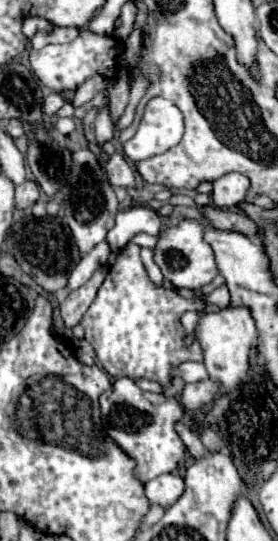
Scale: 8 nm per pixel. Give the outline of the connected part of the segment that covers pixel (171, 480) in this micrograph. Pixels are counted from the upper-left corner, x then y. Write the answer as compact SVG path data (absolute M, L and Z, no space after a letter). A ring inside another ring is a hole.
M164 473L164 475L158 475L156 479L148 481L144 485L144 489L146 489L146 497L152 505L156 503L162 507L170 507L184 493L184 481L180 475Z

